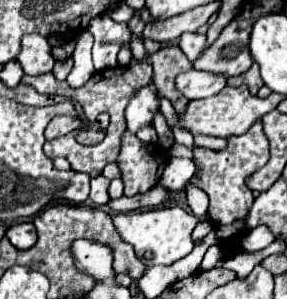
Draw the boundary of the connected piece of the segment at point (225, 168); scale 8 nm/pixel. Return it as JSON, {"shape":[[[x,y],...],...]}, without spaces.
{"shape":[[[261,119],[253,123],[253,127],[245,135],[231,135],[227,137],[227,147],[221,151],[211,151],[203,147],[193,147],[193,161],[197,165],[197,173],[189,179],[189,183],[197,185],[209,195],[209,209],[207,215],[213,219],[215,225],[227,225],[237,219],[247,217],[247,211],[253,203],[253,193],[245,185],[247,175],[263,167],[269,159],[267,137],[261,131]]]}

